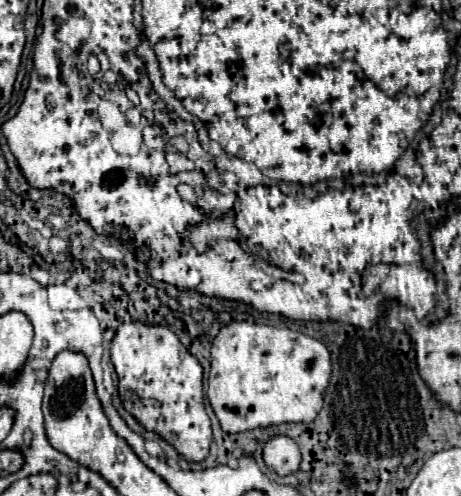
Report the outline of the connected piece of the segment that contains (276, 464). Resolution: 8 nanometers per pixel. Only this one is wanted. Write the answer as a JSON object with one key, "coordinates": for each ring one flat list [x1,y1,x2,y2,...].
{"coordinates":[[274,436,264,446,264,462,278,474,290,474,300,466,300,448,288,436]]}

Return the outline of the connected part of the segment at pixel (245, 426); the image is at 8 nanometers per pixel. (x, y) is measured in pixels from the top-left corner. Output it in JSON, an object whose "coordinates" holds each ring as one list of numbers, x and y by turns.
{"coordinates":[[230,322,226,324,224,328,220,328,218,336,214,338,212,342,212,350,210,350,210,362,212,362,212,370,210,370,210,378,208,378,208,400,212,404,212,410,216,412,218,420,220,420,220,426,224,432,244,432,244,430,252,430,252,428,258,428,258,426,274,426,274,424,282,424,282,422,312,422,318,414,318,410,322,408,322,394,328,386,328,380,330,380,330,372,332,372,332,366,330,366,330,354,326,350,326,346,302,332,294,332,294,330,288,330,288,328,272,328,272,326,258,326,254,322]]}

